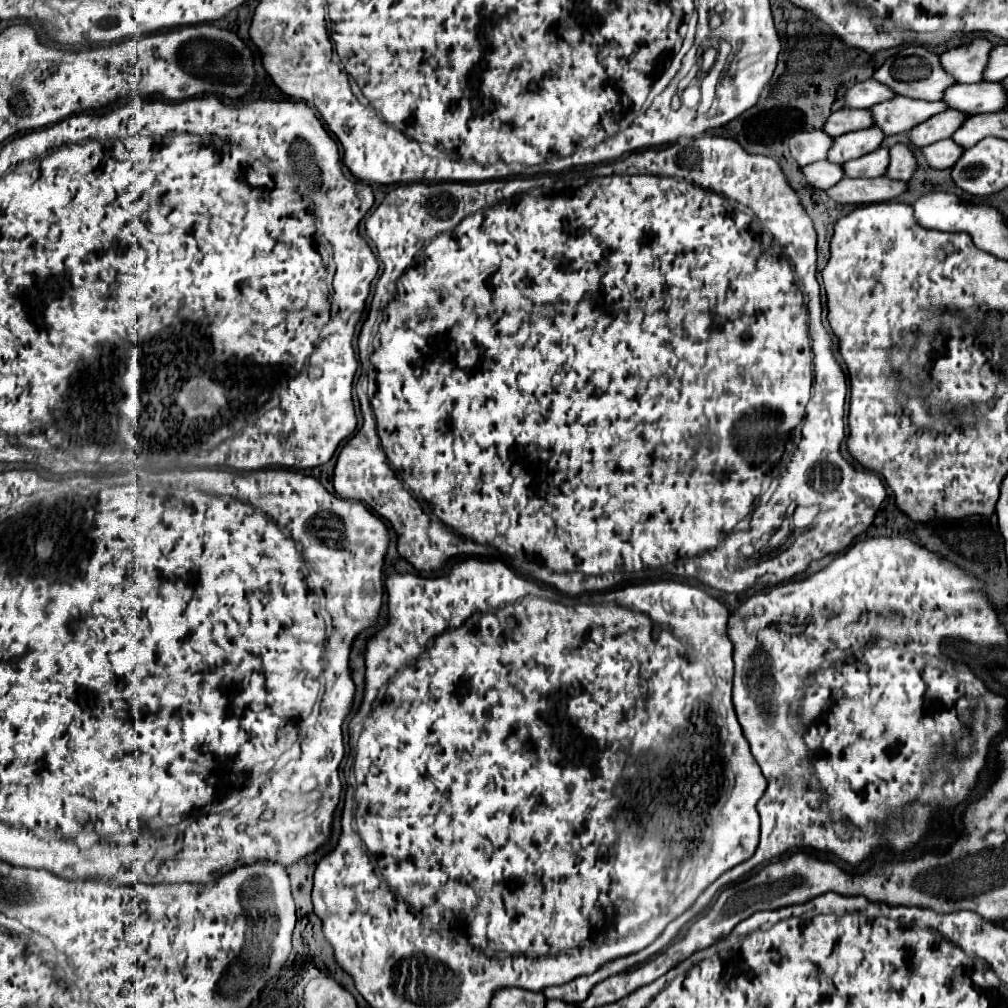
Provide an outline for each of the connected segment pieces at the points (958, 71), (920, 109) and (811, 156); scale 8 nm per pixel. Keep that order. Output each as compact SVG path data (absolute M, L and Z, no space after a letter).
M977 37L971 43L945 51L941 61L959 83L981 83L991 49L993 43L987 37Z
M899 95L891 101L883 101L871 107L871 113L875 117L875 125L881 127L883 133L895 135L895 133L909 131L915 125L947 109L949 107L945 101L923 101L923 99L909 99Z
M801 131L795 133L789 141L791 155L797 159L801 167L827 159L831 145L833 137L829 137L825 131Z

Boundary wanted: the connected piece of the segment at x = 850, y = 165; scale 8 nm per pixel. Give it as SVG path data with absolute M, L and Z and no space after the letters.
M879 147L877 151L863 155L859 159L847 161L843 165L847 177L879 177L879 175L887 173L887 167L889 167L889 149L887 147Z

